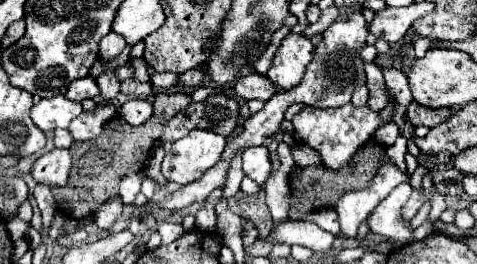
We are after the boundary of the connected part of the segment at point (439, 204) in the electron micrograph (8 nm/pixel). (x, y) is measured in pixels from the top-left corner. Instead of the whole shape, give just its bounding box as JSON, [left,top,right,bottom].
[429,187,447,222]

